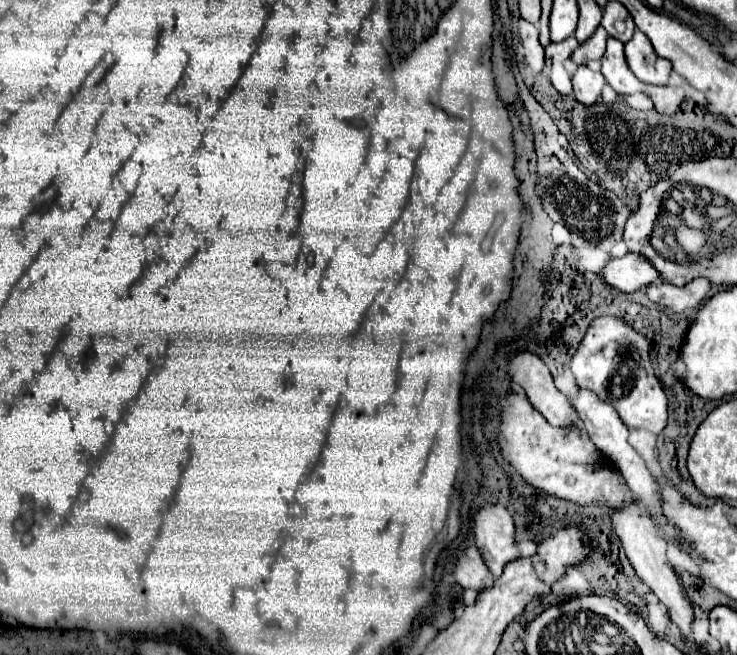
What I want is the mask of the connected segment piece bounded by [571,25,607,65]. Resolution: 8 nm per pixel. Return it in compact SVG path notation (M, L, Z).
M599 25L597 31L589 37L589 41L579 43L579 47L571 55L571 61L577 65L587 65L589 61L601 59L605 53L605 41L607 41L607 31Z

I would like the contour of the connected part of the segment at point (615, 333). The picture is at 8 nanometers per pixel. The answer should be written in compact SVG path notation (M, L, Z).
M597 317L591 323L583 343L579 345L579 349L573 357L571 371L573 371L579 387L585 387L585 389L601 395L603 401L611 401L613 407L617 409L617 413L621 415L621 419L629 427L647 429L655 435L659 435L665 429L665 425L667 425L667 397L663 393L663 387L661 387L659 379L653 373L653 367L651 367L651 361L649 361L649 345L647 345L643 335L633 331L621 319L617 319L617 317Z

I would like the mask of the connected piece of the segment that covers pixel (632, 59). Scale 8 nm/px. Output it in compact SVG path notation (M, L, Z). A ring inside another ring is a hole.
M639 29L633 33L633 39L625 45L625 57L635 77L643 83L667 85L671 63L655 53L651 41Z

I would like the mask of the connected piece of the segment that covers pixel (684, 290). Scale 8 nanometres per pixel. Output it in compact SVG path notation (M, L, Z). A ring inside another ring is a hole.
M693 279L691 283L677 287L671 283L651 283L651 287L645 289L645 295L657 303L663 305L675 313L691 313L697 311L699 303L707 297L709 291L709 281L707 279Z

